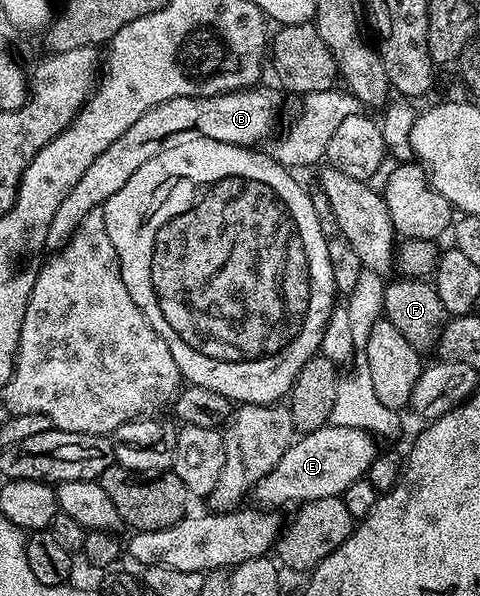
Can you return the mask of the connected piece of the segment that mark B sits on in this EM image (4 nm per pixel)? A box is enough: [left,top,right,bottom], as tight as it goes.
[47,88,283,250]

